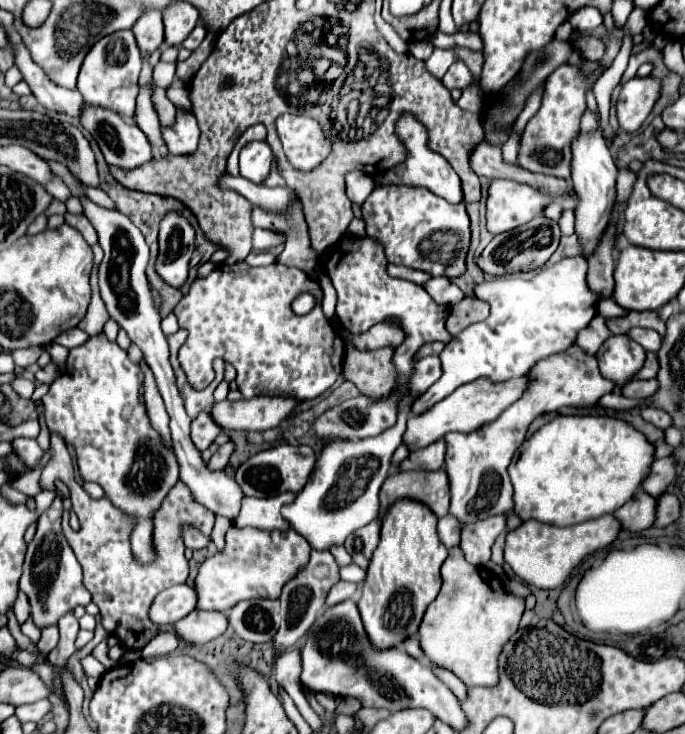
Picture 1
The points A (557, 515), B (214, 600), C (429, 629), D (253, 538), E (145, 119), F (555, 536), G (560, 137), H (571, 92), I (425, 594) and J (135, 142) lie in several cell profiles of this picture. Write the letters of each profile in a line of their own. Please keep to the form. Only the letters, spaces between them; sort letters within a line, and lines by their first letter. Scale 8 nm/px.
A
B D
C
E
F
G H
I
J

